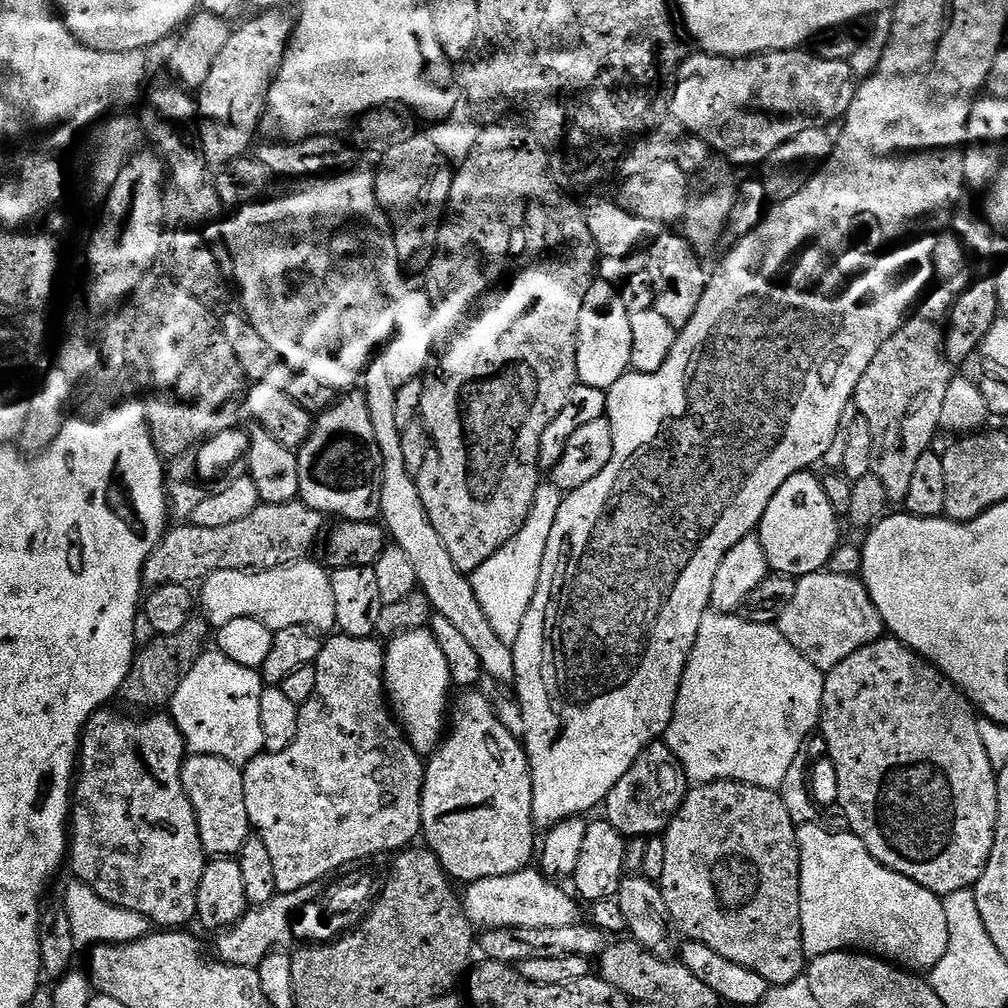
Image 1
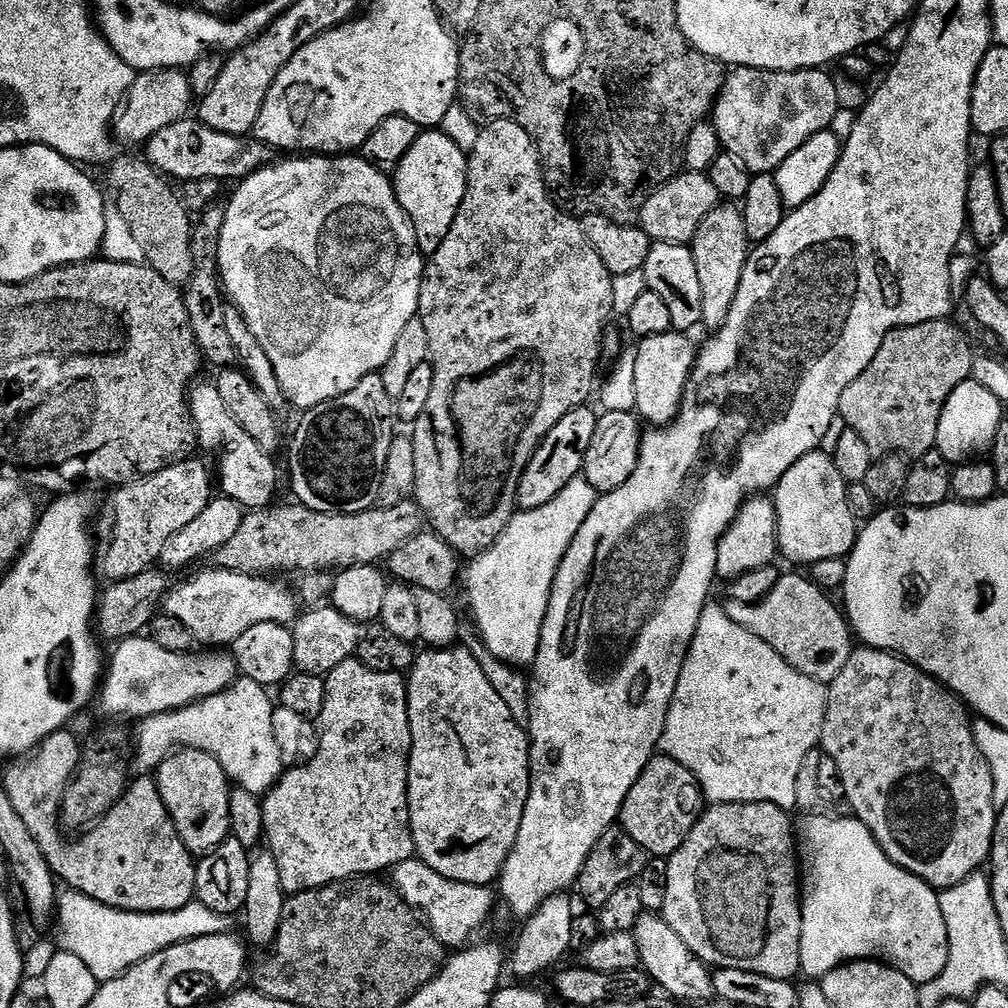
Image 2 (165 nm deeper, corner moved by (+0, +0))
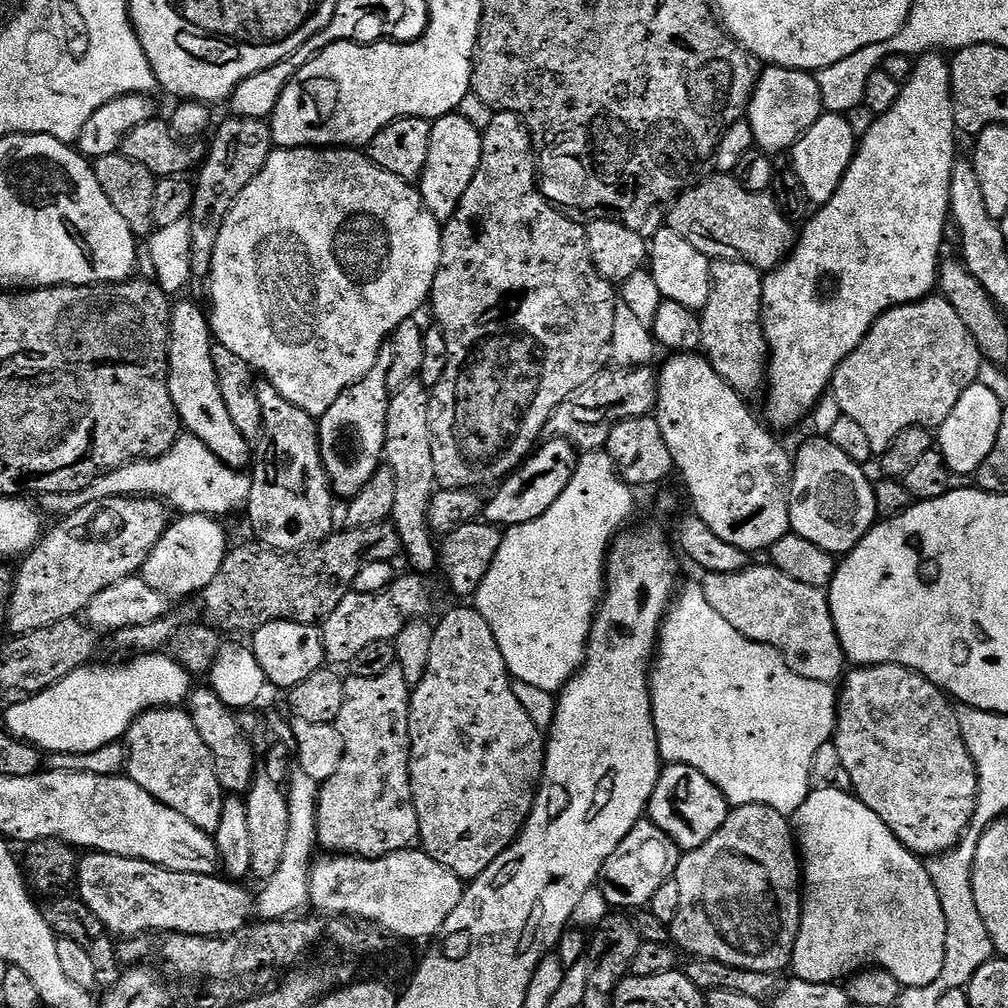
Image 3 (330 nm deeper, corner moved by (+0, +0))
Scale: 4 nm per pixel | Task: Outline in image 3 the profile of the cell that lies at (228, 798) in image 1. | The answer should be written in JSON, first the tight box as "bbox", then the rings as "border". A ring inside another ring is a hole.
{"bbox":[126,707,226,834],"border":[[[183,707],[151,708],[131,724],[126,737],[126,775],[146,794],[194,822],[198,830],[209,834],[218,830],[226,793],[214,774],[210,749],[194,727],[192,713]]]}

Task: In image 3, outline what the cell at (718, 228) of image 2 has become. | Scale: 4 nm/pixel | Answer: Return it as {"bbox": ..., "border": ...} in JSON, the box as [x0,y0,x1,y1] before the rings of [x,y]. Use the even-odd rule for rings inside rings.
{"bbox":[700,260,770,398],"border":[[[712,260],[712,293],[708,304],[702,309],[702,342],[700,348],[703,355],[714,366],[716,373],[745,398],[752,398],[756,391],[763,389],[766,384],[770,353],[768,340],[764,336],[764,327],[760,321],[762,310],[762,273],[754,266],[741,260]]]}

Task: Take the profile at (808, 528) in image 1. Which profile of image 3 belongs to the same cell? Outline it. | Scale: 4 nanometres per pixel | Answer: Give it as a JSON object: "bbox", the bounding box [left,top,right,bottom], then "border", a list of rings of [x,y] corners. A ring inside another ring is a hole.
{"bbox":[790,438,877,554],"border":[[[826,438],[808,440],[797,452],[794,452],[792,466],[792,485],[790,486],[790,522],[791,531],[795,535],[806,538],[806,542],[814,542],[814,546],[822,546],[822,550],[833,554],[853,552],[862,542],[862,538],[873,524],[877,523],[876,490],[873,481],[868,481],[865,469],[854,458],[849,458],[843,450],[838,450],[834,442]]]}

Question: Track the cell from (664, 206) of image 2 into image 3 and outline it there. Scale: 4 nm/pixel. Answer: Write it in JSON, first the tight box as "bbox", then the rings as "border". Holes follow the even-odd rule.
{"bbox":[666,174,798,274],"border":[[[712,174],[672,201],[666,224],[674,230],[674,234],[682,234],[682,238],[686,238],[694,250],[706,254],[712,260],[741,260],[762,274],[767,274],[786,259],[798,239],[797,229],[792,229],[791,222],[784,215],[785,209],[768,192],[746,190],[732,174]]]}

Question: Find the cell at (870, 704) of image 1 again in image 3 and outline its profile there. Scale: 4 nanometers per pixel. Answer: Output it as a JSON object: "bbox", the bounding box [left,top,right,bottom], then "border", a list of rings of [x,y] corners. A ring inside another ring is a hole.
{"bbox":[834,664,978,858],"border":[[[866,664],[853,667],[843,677],[843,684],[844,689],[842,687],[839,689],[836,705],[834,743],[843,765],[846,766],[847,773],[852,779],[851,791],[863,804],[870,806],[870,810],[874,810],[874,814],[878,814],[878,818],[882,818],[882,822],[886,822],[886,826],[890,826],[894,838],[898,838],[898,842],[902,842],[902,846],[906,846],[916,856],[931,858],[941,856],[943,852],[949,852],[964,837],[970,818],[974,814],[974,806],[978,802],[978,774],[970,750],[962,738],[960,720],[956,716],[953,701],[941,688],[934,686],[934,682],[930,682],[922,674],[897,664]]]}

